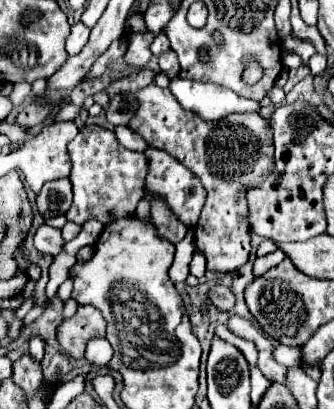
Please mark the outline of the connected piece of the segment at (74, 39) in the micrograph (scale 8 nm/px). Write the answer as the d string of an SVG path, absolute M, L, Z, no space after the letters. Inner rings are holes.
M81 21L75 23L75 25L71 27L71 35L67 37L67 47L65 47L67 55L69 55L69 57L77 55L77 53L81 51L81 47L87 43L87 39L89 39L89 29L87 29Z

